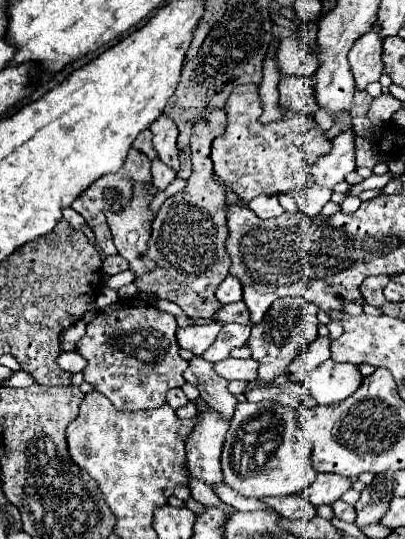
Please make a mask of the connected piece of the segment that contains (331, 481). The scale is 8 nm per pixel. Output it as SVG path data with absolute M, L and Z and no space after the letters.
M318 473L316 481L302 493L314 507L318 505L332 505L352 487L348 477L336 473Z

